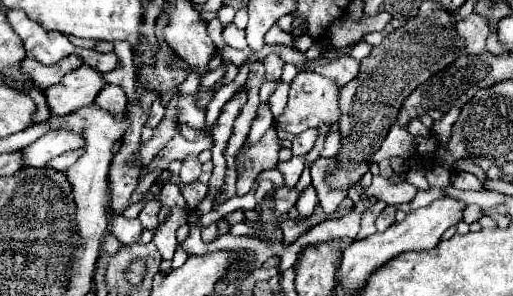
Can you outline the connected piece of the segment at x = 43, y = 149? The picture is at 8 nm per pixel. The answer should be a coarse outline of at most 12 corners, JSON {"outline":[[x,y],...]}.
{"outline":[[48,132],[20,156],[26,168],[42,168],[54,156],[80,148],[82,136]]}

